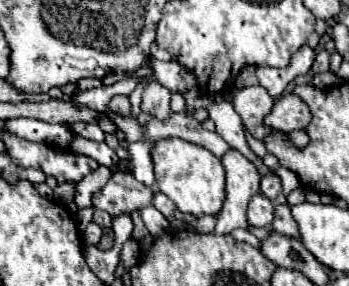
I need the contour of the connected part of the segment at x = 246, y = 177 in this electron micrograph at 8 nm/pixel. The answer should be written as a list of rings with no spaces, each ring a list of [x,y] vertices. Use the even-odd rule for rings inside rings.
[[[237,150],[223,156],[223,166],[227,172],[227,200],[223,210],[217,214],[213,234],[231,234],[235,228],[249,228],[247,204],[255,194],[259,194],[261,184],[261,174],[257,172],[255,164]]]

